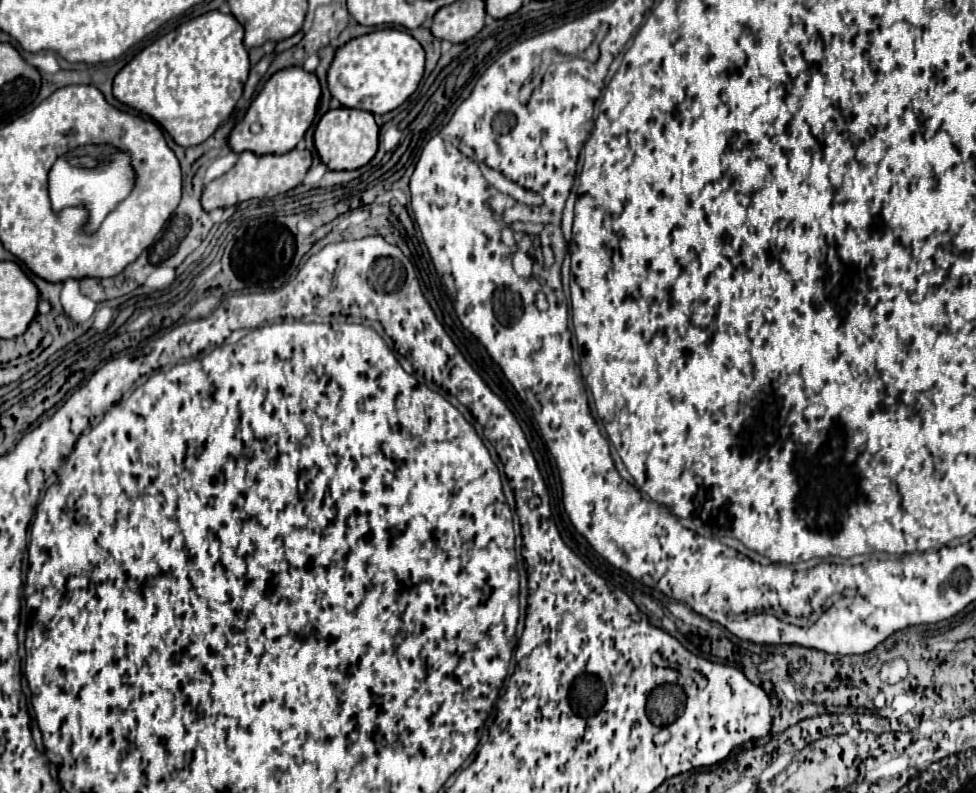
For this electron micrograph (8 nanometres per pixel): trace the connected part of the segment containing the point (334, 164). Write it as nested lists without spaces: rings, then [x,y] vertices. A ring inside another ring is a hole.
[[[336,108],[328,110],[320,118],[314,134],[314,144],[322,162],[330,170],[356,170],[360,166],[366,166],[374,158],[378,150],[378,132],[380,128],[374,120],[374,114],[354,108]]]

